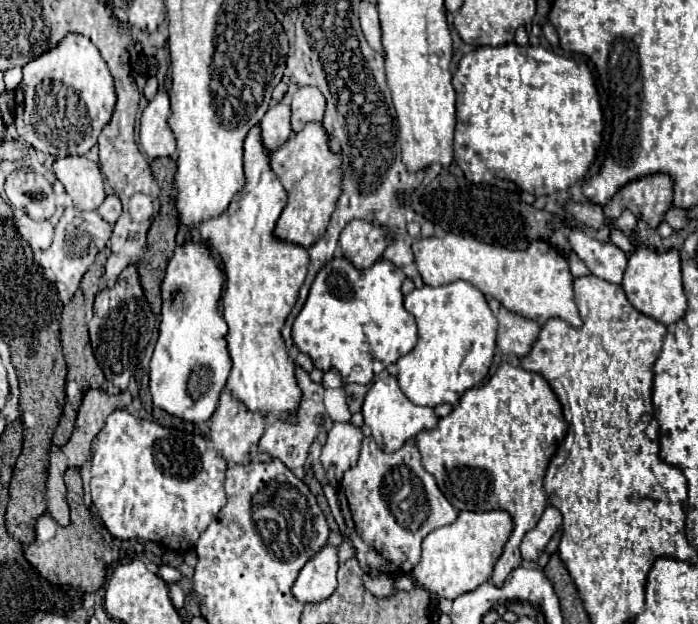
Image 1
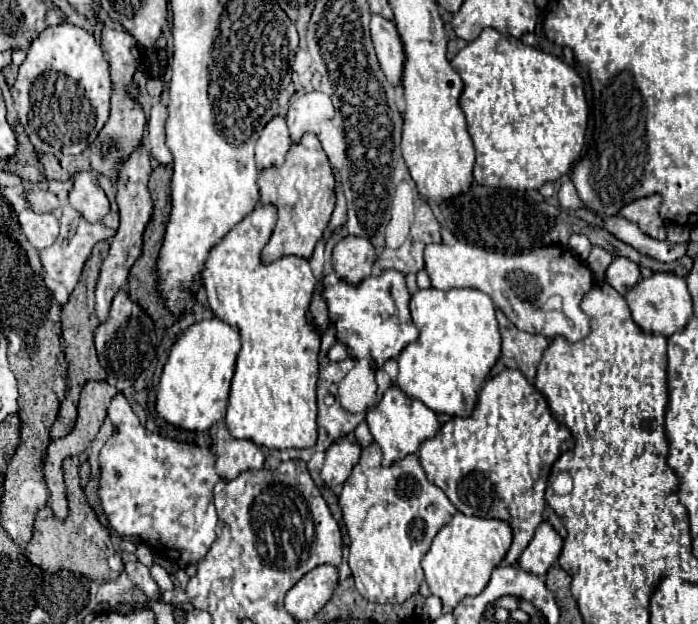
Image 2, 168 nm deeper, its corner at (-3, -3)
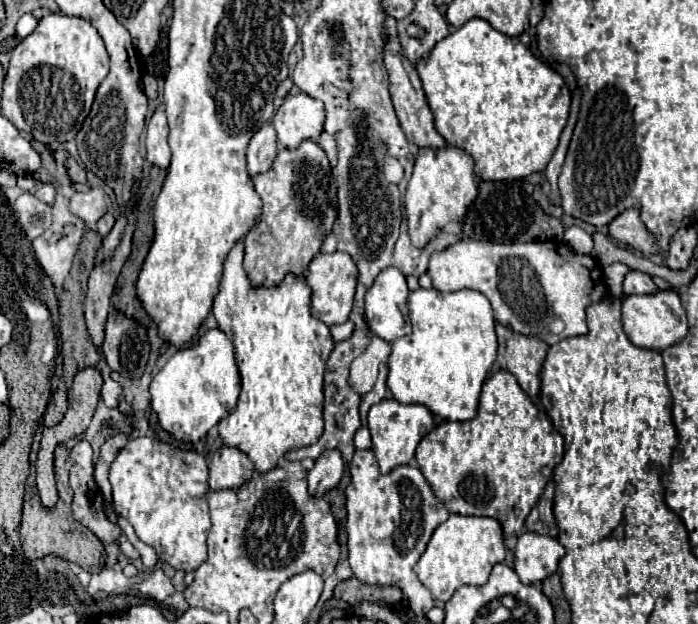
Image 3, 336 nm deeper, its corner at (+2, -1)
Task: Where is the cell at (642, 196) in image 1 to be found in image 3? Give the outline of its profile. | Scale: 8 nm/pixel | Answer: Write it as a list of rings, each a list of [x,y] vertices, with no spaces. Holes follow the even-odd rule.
[[[627,208],[625,212],[621,212],[611,224],[609,224],[609,234],[623,242],[629,244],[631,248],[647,254],[655,254],[659,252],[659,244],[657,238],[647,230],[647,226],[641,220],[641,212],[639,208]]]

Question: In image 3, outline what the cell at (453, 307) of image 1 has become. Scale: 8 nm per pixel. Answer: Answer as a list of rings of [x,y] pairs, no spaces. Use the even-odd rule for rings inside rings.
[[[419,288],[409,294],[407,304],[413,332],[393,342],[393,350],[389,356],[387,388],[401,404],[423,404],[433,414],[445,420],[471,420],[477,414],[483,380],[497,358],[495,318],[489,300],[477,290],[439,292],[435,288]]]

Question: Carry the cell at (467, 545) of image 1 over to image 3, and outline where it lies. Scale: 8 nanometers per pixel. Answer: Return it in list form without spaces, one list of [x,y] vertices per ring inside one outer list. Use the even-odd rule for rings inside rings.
[[[449,514],[449,518],[433,532],[427,550],[415,564],[415,572],[421,584],[433,594],[437,602],[447,602],[461,586],[485,584],[491,574],[491,568],[503,560],[503,530],[495,518]]]

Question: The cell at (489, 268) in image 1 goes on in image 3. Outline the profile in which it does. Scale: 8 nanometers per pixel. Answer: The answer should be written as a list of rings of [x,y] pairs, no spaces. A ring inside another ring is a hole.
[[[459,240],[431,256],[427,274],[433,280],[433,288],[441,292],[471,288],[485,294],[497,322],[525,336],[537,336],[547,344],[587,334],[585,308],[593,302],[593,290],[603,280],[601,266],[591,256],[575,254],[569,246],[553,240],[529,244]],[[555,316],[563,322],[561,334],[551,330]]]

